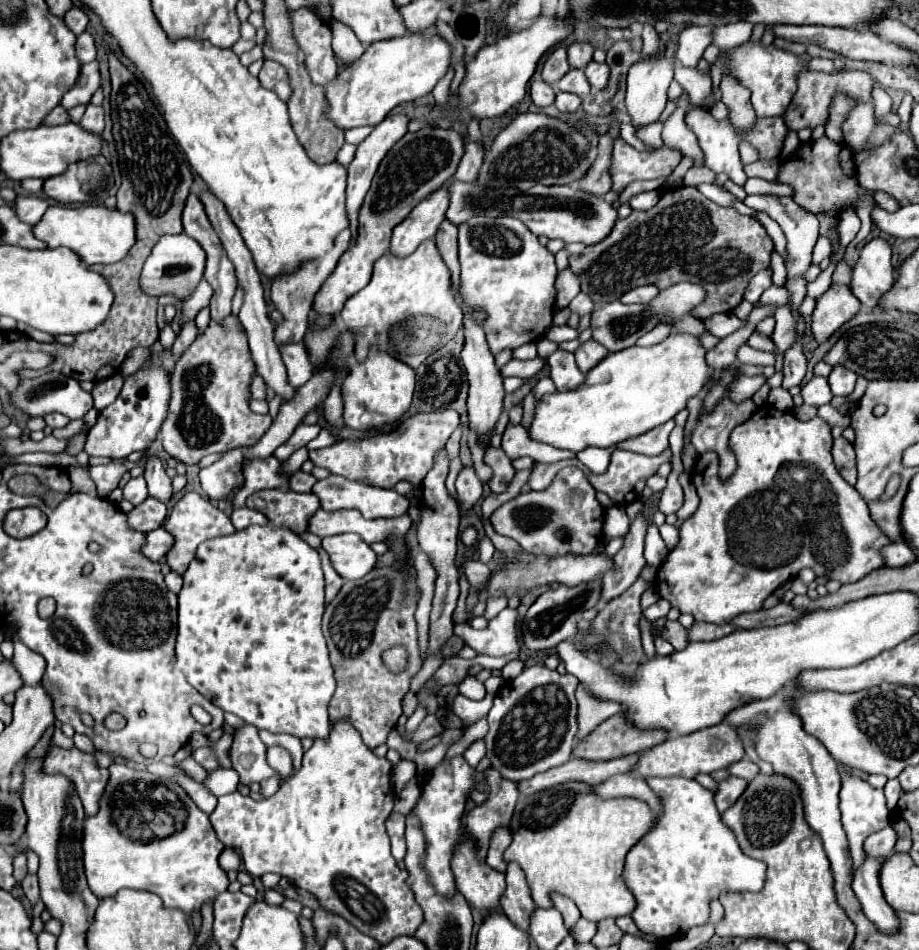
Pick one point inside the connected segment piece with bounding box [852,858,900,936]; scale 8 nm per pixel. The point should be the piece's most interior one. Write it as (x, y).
(866, 887)

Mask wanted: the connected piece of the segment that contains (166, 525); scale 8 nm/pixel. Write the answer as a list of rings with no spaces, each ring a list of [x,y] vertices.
[[[186,492],[186,494],[172,506],[170,514],[168,514],[168,516],[164,518],[164,522],[162,522],[162,528],[164,528],[168,534],[172,534],[172,538],[174,538],[174,544],[172,544],[172,548],[170,548],[168,554],[166,554],[166,562],[168,562],[170,570],[174,570],[174,572],[178,572],[178,574],[184,574],[184,572],[186,572],[188,564],[190,564],[192,558],[194,558],[196,548],[198,548],[204,540],[216,538],[216,536],[228,536],[228,534],[234,534],[234,532],[236,532],[236,528],[232,526],[230,518],[228,518],[222,510],[218,510],[208,498],[204,498],[204,496],[196,494],[196,492]]]

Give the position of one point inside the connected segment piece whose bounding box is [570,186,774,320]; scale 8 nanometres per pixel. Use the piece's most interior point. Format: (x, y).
(669, 243)

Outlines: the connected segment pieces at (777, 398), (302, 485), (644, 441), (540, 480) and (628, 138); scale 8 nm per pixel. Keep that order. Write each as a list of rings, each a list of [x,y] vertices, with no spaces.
[[[782,387],[771,389],[768,394],[767,402],[769,405],[782,411],[788,411],[794,407],[791,394]]]
[[[298,470],[296,474],[292,474],[292,480],[290,480],[290,490],[296,490],[296,492],[310,492],[312,486],[314,486],[316,478],[312,474],[306,474],[302,470]]]
[[[674,420],[646,432],[646,434],[640,434],[638,438],[630,438],[630,440],[620,442],[620,448],[636,452],[636,454],[658,456],[668,448],[668,434],[672,432],[672,428],[674,428]]]
[[[562,460],[562,462],[554,462],[554,464],[534,464],[534,472],[530,476],[530,488],[546,490],[548,482],[552,482],[554,476],[566,466],[578,466],[578,460]]]
[[[620,124],[620,138],[622,138],[624,142],[628,142],[632,148],[640,150],[640,152],[652,152],[652,150],[654,150],[652,146],[646,146],[646,144],[642,144],[642,142],[638,140],[634,126],[630,126],[630,124]]]

